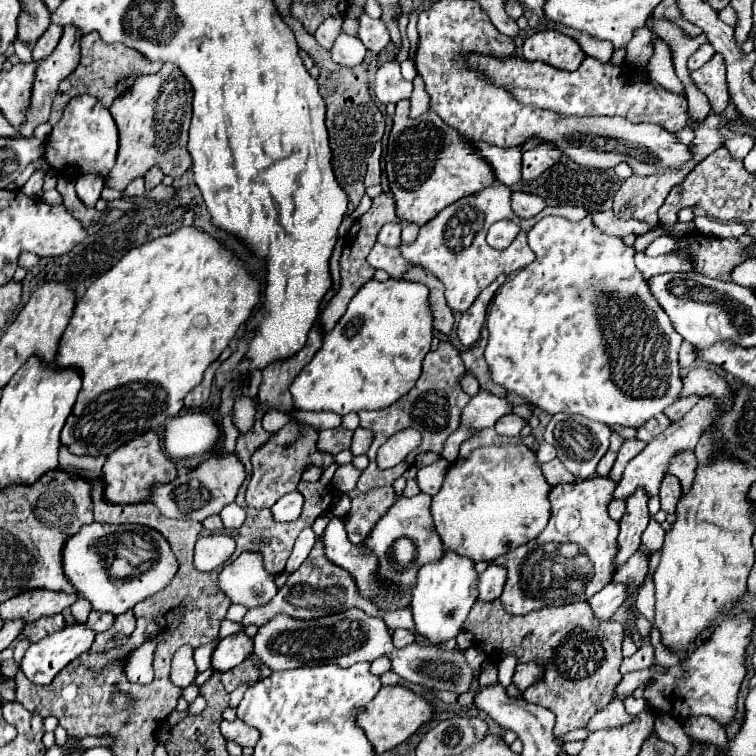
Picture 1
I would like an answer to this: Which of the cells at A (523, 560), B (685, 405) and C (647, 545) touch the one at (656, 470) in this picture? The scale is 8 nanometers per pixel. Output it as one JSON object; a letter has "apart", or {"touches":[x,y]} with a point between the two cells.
{"A":{"touches":[615,489]},"B":{"touches":[686,412]},"C":"apart"}

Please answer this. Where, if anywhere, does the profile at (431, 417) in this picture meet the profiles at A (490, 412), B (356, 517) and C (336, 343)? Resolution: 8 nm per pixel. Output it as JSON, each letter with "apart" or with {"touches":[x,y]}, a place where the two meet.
{"A":{"touches":[457,427]},"B":{"touches":[372,488]},"C":{"touches":[400,396]}}

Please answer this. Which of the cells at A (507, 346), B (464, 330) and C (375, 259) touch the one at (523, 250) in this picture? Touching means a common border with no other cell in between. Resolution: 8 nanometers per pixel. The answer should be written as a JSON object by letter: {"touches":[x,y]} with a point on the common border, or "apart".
{"A":{"touches":[532,226]},"B":{"touches":[483,290]},"C":{"touches":[404,258]}}

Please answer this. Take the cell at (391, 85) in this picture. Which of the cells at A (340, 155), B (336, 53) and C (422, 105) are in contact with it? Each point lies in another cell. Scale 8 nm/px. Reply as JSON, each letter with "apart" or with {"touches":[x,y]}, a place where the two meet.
{"A":{"touches":[376,100]},"B":"apart","C":{"touches":[411,91]}}

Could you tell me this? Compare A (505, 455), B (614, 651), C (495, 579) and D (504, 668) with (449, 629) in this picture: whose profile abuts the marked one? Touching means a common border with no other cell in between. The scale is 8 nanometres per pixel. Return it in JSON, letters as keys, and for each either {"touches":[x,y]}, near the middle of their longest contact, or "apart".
{"A":{"touches":[461,555]},"B":{"touches":[468,614]},"C":{"touches":[477,587]},"D":"apart"}

